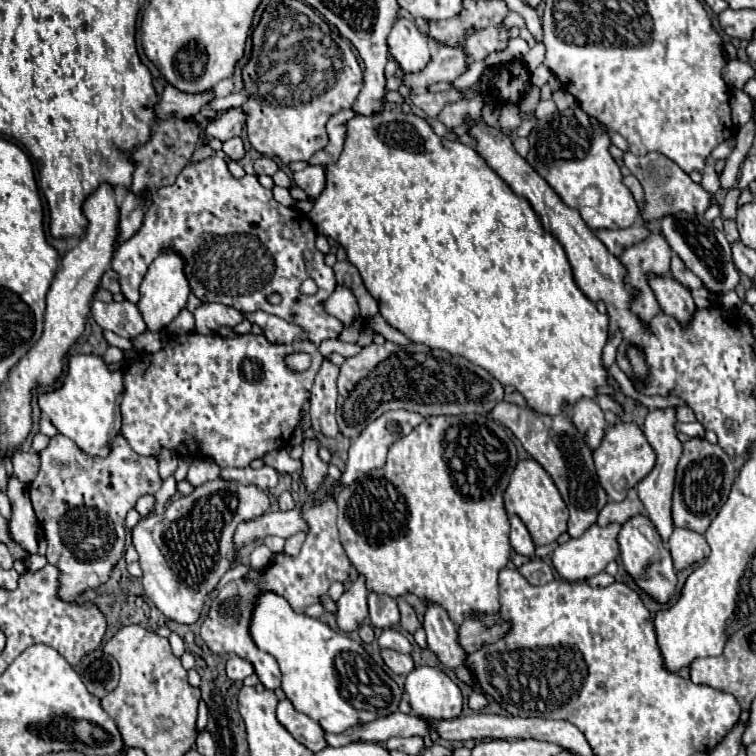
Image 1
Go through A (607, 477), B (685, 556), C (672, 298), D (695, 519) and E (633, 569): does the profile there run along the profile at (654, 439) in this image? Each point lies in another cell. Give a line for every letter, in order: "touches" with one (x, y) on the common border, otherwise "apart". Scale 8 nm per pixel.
A: touches (655, 459)
B: touches (670, 534)
C: apart
D: touches (673, 486)
E: touches (656, 529)

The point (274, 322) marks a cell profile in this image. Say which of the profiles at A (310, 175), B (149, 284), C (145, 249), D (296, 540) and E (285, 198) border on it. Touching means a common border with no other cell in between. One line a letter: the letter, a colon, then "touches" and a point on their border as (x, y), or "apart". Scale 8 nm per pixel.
A: apart
B: apart
C: touches (279, 318)
D: apart
E: apart

